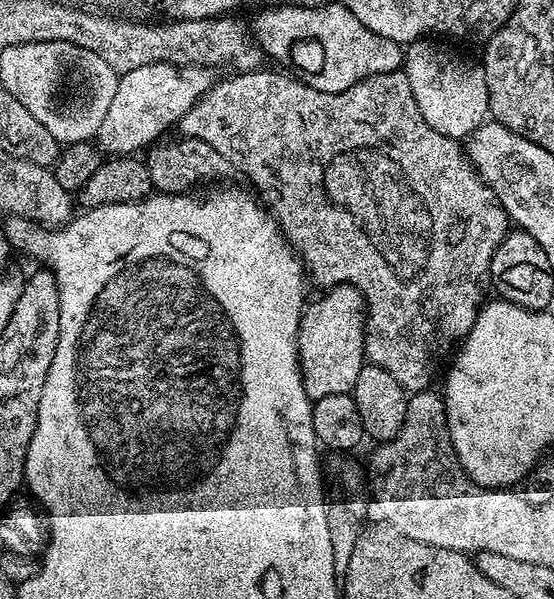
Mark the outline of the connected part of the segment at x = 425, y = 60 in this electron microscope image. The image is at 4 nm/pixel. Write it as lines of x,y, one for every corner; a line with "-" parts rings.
431,39
412,41
405,49
405,72
409,79
409,87
413,87
413,95
417,99
417,107
421,107
421,115
425,115
425,123
446,137
466,138
488,120
487,80
478,64
470,65
459,57
454,57
447,49
434,45

